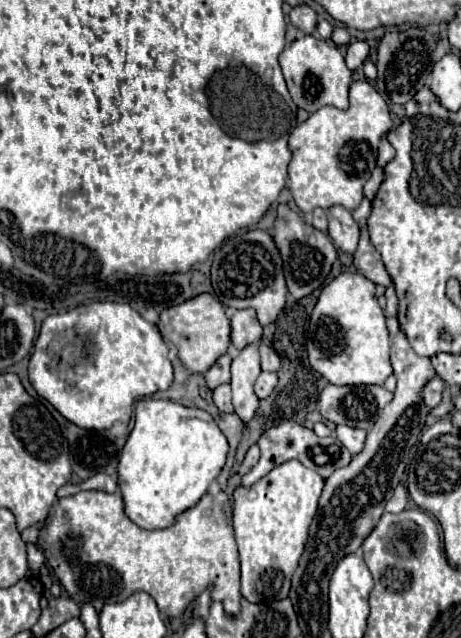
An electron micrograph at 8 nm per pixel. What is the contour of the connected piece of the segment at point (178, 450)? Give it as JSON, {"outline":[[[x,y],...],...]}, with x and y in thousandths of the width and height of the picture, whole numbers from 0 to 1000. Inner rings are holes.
{"outline":[[[308,625],[295,632],[295,663],[278,682],[278,691],[260,713],[260,770],[269,779],[269,804],[282,817],[312,829],[356,829],[377,820],[377,810],[434,785],[451,760],[473,748],[490,726],[495,691],[464,663],[464,657],[421,638],[356,625]]]}

